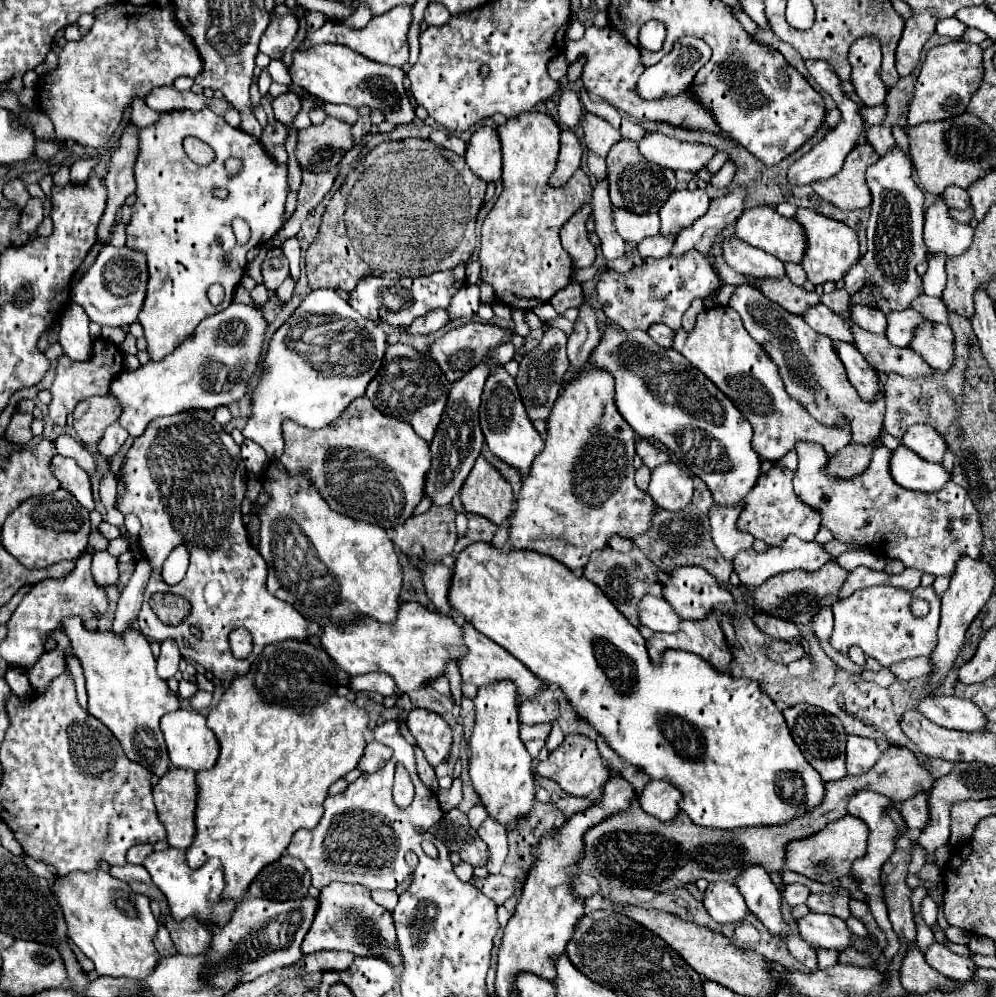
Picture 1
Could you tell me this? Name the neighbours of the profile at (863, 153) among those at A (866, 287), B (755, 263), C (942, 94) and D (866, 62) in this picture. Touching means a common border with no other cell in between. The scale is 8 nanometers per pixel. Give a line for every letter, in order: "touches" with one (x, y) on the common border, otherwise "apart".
A: touches (866, 182)
B: apart
C: apart
D: apart

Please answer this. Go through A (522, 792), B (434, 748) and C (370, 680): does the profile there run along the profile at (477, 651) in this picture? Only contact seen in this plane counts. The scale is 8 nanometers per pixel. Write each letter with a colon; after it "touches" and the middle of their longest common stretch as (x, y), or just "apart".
A: touches (503, 679)
B: apart
C: apart

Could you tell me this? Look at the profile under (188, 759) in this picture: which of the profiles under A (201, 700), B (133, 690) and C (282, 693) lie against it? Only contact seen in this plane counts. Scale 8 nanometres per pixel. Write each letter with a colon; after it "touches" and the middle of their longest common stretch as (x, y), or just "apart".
A: touches (197, 711)
B: touches (163, 737)
C: touches (216, 741)

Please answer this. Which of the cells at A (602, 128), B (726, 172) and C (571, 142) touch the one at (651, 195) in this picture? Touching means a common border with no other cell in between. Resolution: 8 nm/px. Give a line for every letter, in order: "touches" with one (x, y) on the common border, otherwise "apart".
A: touches (611, 147)
B: apart
C: apart

